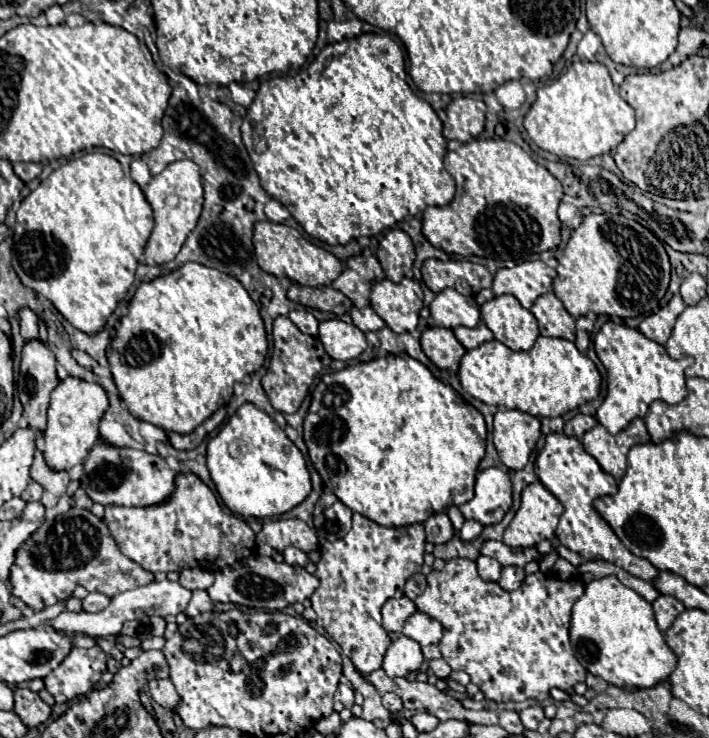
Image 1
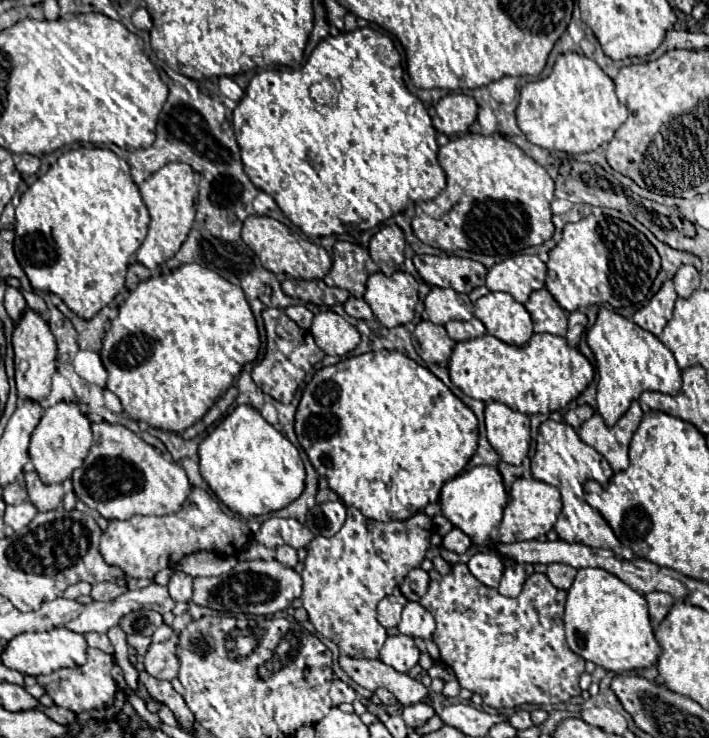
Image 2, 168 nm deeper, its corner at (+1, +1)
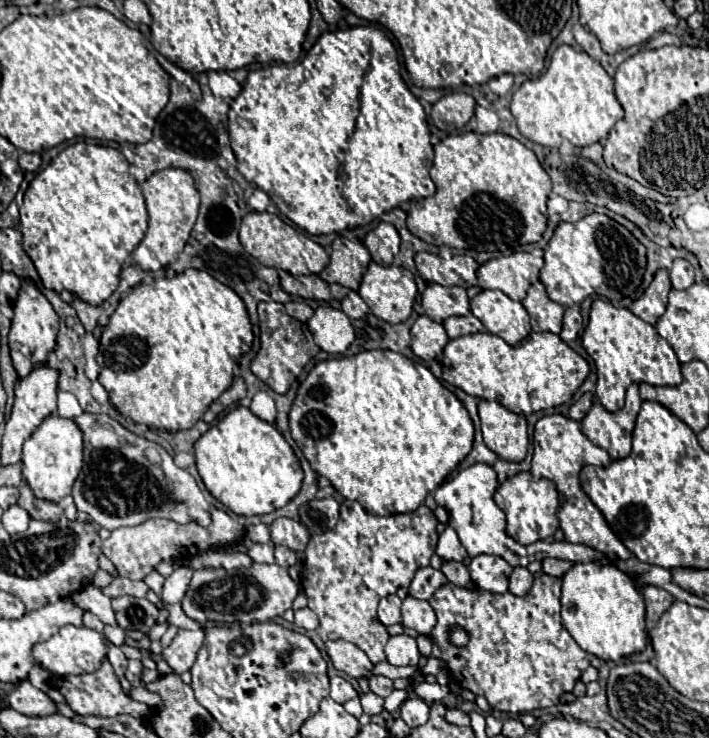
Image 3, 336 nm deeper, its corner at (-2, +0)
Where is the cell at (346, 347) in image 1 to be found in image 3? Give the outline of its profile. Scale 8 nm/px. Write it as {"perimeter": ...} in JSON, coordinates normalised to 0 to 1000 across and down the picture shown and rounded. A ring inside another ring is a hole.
{"perimeter":[[[451,413],[432,440],[443,454],[443,465],[460,478],[485,478],[499,462],[496,435],[488,424],[465,413]]]}

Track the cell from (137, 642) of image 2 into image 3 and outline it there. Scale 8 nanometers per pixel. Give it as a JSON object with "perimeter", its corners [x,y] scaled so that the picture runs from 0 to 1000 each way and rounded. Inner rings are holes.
{"perimeter":[[[147,847],[147,860],[150,866],[164,874],[164,877],[172,877],[175,874],[175,866],[178,866],[178,858],[169,852],[169,850],[158,850],[158,847]]]}

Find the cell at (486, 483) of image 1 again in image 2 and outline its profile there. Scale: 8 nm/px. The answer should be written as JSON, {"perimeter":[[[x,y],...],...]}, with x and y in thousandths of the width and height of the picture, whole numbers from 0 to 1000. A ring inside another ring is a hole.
{"perimeter":[[[670,631],[661,640],[647,642],[645,648],[633,650],[622,667],[625,699],[636,705],[642,715],[661,724],[670,737],[681,740],[693,734],[695,718],[704,713],[712,686],[715,686],[715,667],[709,659],[709,648],[704,637],[695,631]]]}

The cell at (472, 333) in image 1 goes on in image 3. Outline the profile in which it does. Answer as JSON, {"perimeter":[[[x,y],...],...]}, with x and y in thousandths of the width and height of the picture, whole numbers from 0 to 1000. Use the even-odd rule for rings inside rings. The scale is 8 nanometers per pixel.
{"perimeter":[[[660,424],[654,430],[632,430],[623,440],[626,440],[626,446],[629,446],[629,451],[632,451],[635,459],[683,449],[683,440],[666,424]]]}

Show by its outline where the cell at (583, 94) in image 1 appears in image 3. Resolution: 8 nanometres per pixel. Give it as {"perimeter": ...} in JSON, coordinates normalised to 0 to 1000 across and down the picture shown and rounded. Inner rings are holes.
{"perimeter":[[[790,61],[773,93],[759,107],[745,107],[725,123],[719,150],[733,180],[770,199],[790,199],[795,191],[812,199],[852,194],[866,167],[880,159],[880,148],[866,129],[863,104],[827,69],[804,61]]]}

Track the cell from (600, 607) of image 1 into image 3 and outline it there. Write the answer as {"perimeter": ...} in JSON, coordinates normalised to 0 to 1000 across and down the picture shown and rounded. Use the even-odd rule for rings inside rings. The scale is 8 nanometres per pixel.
{"perimeter":[[[810,763],[793,782],[793,844],[829,885],[872,896],[911,877],[911,822],[894,787],[866,766]]]}

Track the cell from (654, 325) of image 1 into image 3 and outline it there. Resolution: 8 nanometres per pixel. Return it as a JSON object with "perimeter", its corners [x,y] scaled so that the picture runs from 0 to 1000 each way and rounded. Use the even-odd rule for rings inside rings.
{"perimeter":[[[928,364],[922,370],[920,383],[914,386],[914,392],[891,411],[889,421],[894,427],[900,427],[906,435],[922,440],[928,435],[928,430],[934,430],[934,424],[939,421],[939,402],[945,397],[948,386],[945,386],[945,375],[939,364]]]}

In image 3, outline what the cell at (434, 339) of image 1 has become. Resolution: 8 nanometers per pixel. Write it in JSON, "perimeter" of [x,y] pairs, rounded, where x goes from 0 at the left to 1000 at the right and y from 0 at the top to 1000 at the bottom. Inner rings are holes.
{"perimeter":[[[592,427],[581,440],[581,476],[592,486],[621,486],[626,467],[635,462],[626,443],[604,427]]]}

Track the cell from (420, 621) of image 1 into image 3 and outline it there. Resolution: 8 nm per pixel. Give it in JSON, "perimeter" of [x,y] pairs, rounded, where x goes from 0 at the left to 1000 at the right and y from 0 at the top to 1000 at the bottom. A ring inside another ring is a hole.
{"perimeter":[[[573,809],[567,814],[567,847],[604,860],[615,847],[615,831],[604,814]]]}

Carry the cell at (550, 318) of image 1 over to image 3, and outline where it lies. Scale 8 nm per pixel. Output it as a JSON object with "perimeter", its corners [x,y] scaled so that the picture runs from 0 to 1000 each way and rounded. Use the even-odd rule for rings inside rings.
{"perimeter":[[[750,383],[742,405],[736,408],[748,427],[748,440],[750,449],[776,449],[776,451],[790,451],[793,446],[793,427],[795,416],[781,411],[773,400],[764,383]]]}

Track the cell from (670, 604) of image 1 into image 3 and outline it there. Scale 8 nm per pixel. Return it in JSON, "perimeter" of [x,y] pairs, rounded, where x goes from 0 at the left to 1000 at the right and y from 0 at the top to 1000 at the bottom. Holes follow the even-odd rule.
{"perimeter":[[[922,793],[908,795],[906,806],[908,806],[908,817],[911,817],[911,836],[914,836],[917,841],[922,841],[922,844],[931,839],[931,833],[934,833],[934,831],[948,820],[948,814],[951,814],[951,809],[948,809],[942,801],[937,801],[937,798],[931,798],[931,795],[922,795]]]}

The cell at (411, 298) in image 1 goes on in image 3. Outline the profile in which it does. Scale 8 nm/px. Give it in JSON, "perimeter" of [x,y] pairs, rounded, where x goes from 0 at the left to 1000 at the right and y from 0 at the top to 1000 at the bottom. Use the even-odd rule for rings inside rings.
{"perimeter":[[[522,356],[511,381],[508,381],[508,389],[505,389],[505,400],[513,405],[513,411],[522,416],[522,421],[547,435],[547,438],[567,438],[578,430],[581,424],[581,413],[584,413],[584,405],[590,400],[587,394],[587,383],[584,383],[584,373],[570,364],[570,362],[561,362],[561,359],[533,359],[533,356]]]}

